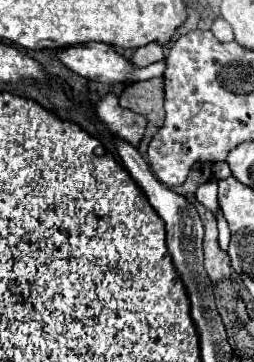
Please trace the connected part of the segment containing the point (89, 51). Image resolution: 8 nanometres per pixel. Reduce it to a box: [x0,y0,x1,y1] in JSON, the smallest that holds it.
[57,43,165,85]

